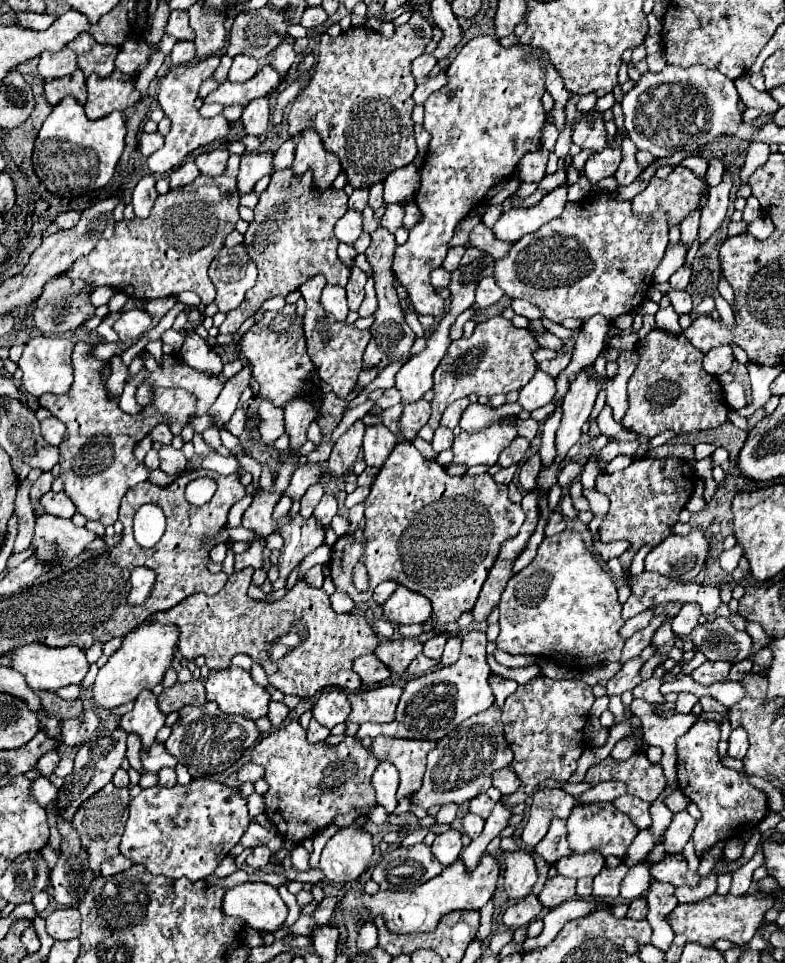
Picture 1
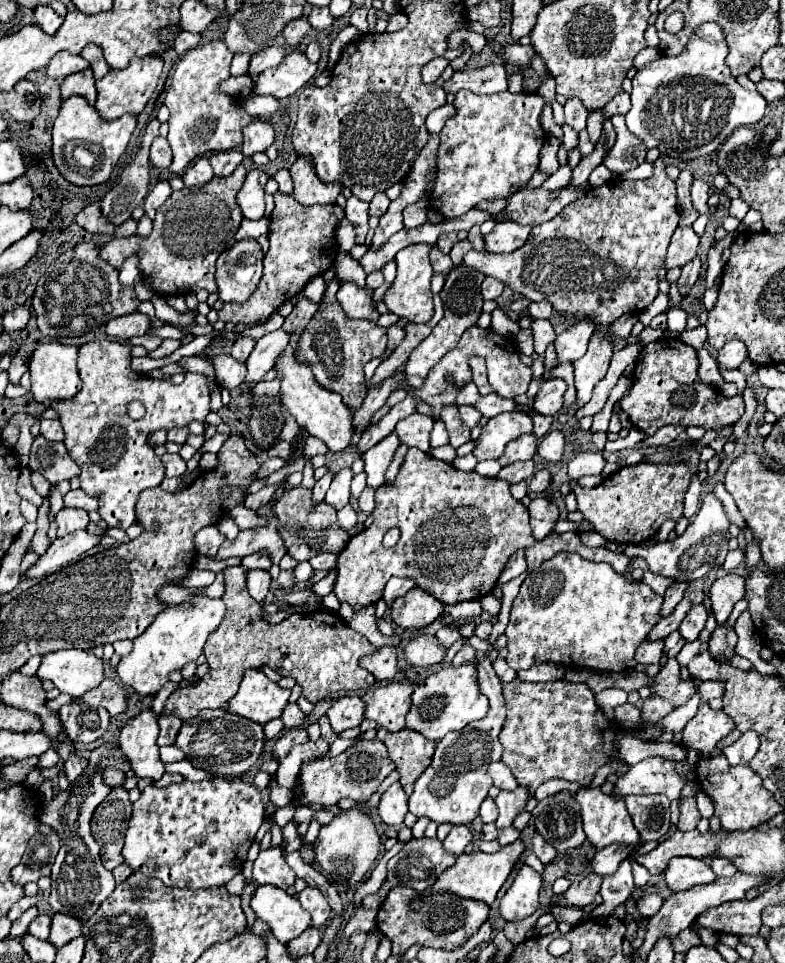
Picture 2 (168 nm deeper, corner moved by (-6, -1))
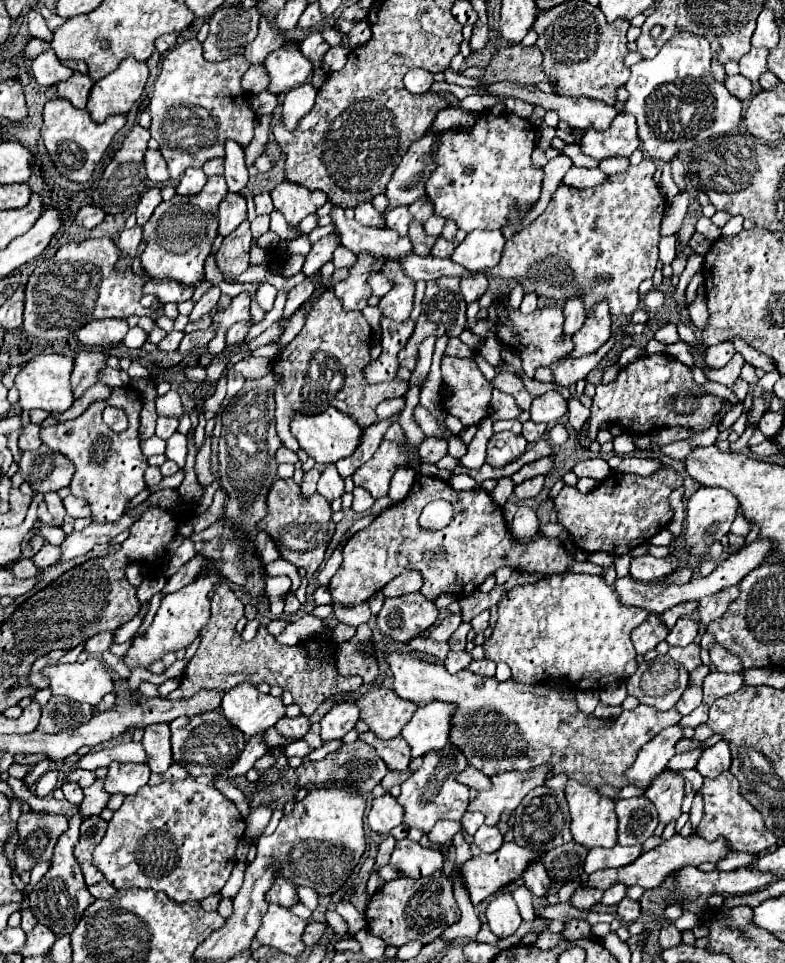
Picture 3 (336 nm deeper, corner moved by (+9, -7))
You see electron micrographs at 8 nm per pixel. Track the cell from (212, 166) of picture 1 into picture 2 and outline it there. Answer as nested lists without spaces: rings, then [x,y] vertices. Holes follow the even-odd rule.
[[[228,150],[224,154],[212,154],[210,162],[214,168],[216,176],[228,176],[234,172],[234,168],[242,162],[242,152],[240,150]]]

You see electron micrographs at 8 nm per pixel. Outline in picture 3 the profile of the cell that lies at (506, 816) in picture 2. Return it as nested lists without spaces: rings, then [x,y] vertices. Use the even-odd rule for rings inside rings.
[[[541,766],[531,772],[495,774],[495,776],[491,776],[493,786],[485,792],[479,792],[477,798],[469,802],[467,810],[483,812],[485,824],[495,826],[503,812],[513,812],[529,790],[533,790],[545,782],[547,770],[549,770],[547,766]]]

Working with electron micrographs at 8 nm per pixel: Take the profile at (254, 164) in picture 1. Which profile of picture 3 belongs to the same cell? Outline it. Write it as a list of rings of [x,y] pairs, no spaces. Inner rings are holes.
[[[229,192],[225,196],[225,200],[219,204],[219,234],[227,236],[245,218],[247,218],[247,200],[245,200],[245,196],[243,194],[233,196],[233,192]]]

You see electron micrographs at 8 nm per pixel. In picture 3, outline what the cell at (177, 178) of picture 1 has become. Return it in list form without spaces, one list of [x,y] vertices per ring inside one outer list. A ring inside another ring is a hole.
[[[189,168],[185,170],[185,174],[179,178],[179,184],[177,184],[177,194],[181,196],[189,196],[189,194],[197,194],[203,190],[203,186],[207,184],[207,176],[203,174],[201,168]]]

